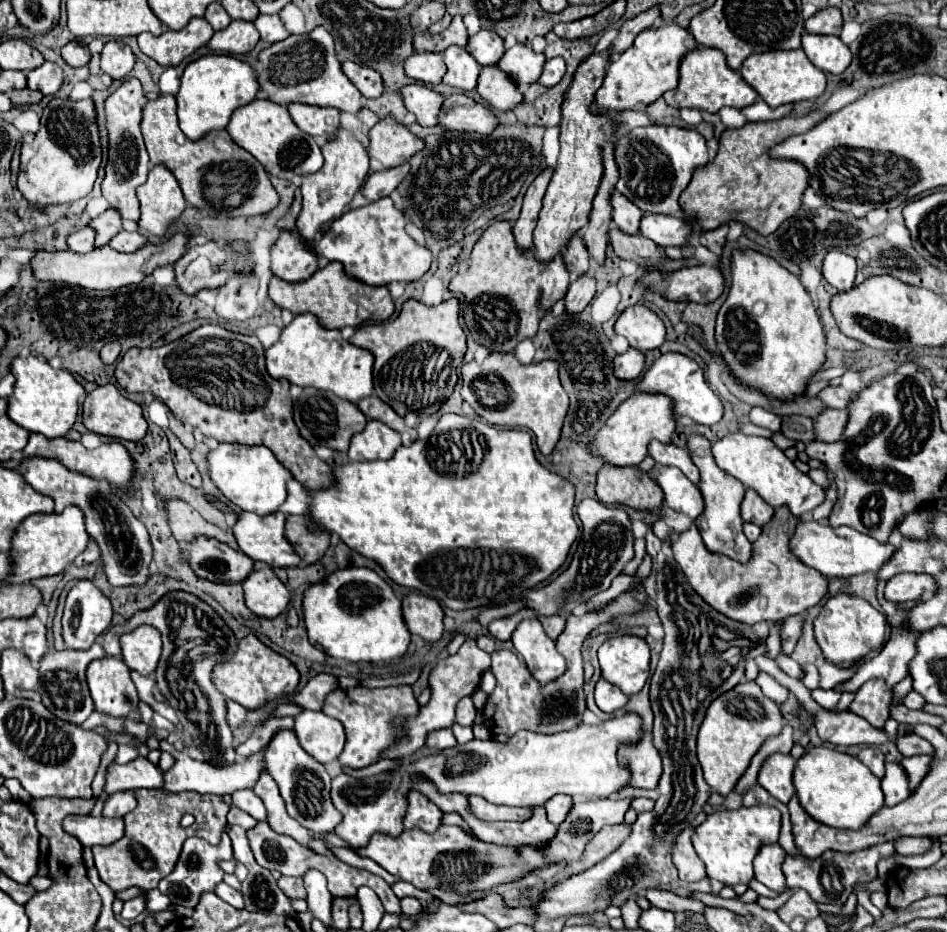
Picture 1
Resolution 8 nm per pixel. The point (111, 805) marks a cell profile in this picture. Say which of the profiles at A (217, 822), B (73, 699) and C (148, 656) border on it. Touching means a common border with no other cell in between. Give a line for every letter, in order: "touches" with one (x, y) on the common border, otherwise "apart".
A: touches (135, 807)
B: apart
C: apart

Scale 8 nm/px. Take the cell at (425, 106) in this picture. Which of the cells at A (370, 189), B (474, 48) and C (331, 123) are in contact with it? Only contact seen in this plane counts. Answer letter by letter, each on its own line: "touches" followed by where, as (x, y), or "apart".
A: apart
B: apart
C: apart

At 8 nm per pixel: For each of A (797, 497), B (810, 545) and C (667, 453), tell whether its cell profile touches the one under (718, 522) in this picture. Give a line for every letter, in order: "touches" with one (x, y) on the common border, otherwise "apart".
A: touches (725, 472)
B: apart
C: touches (694, 465)

